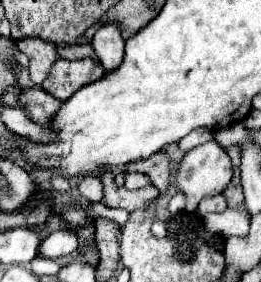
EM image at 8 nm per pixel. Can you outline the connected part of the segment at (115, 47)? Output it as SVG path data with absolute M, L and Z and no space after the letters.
M103 25L97 29L97 33L91 39L91 47L95 49L99 61L103 63L105 71L117 69L123 61L123 47L125 39L121 37L121 31L117 25Z

